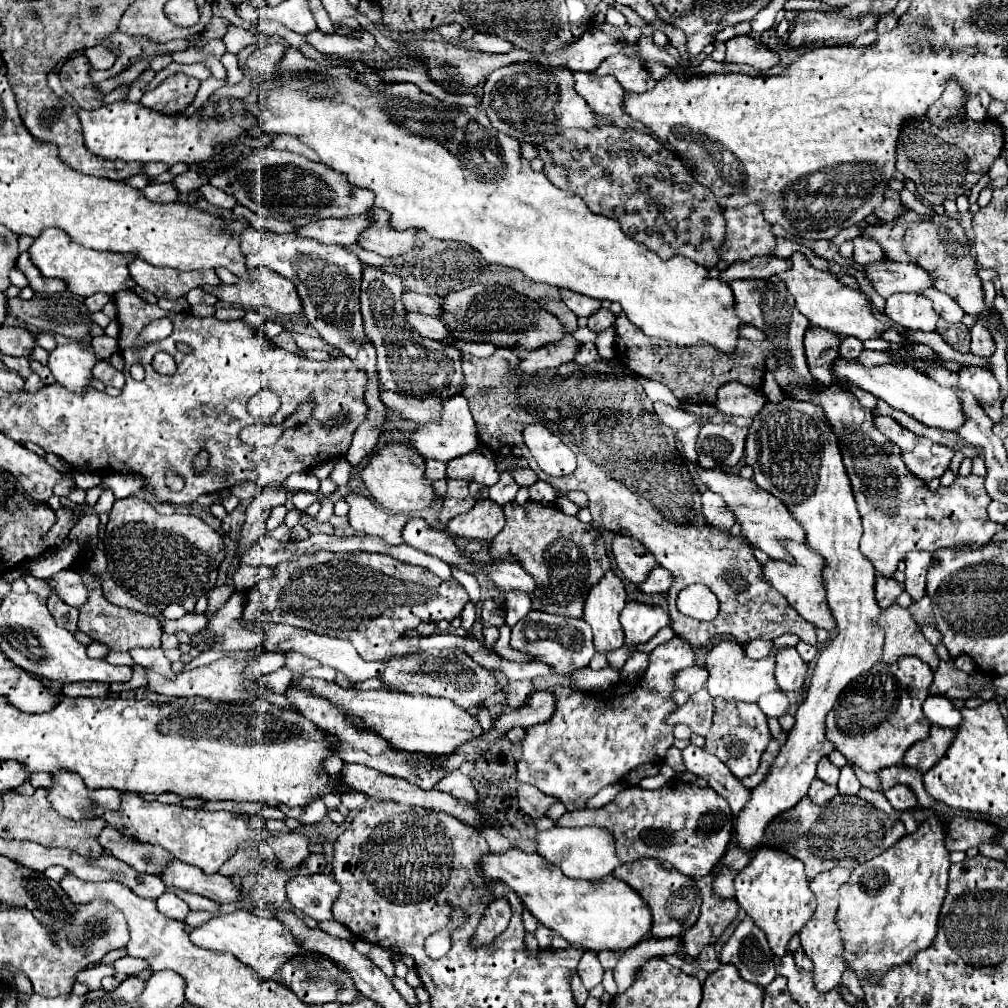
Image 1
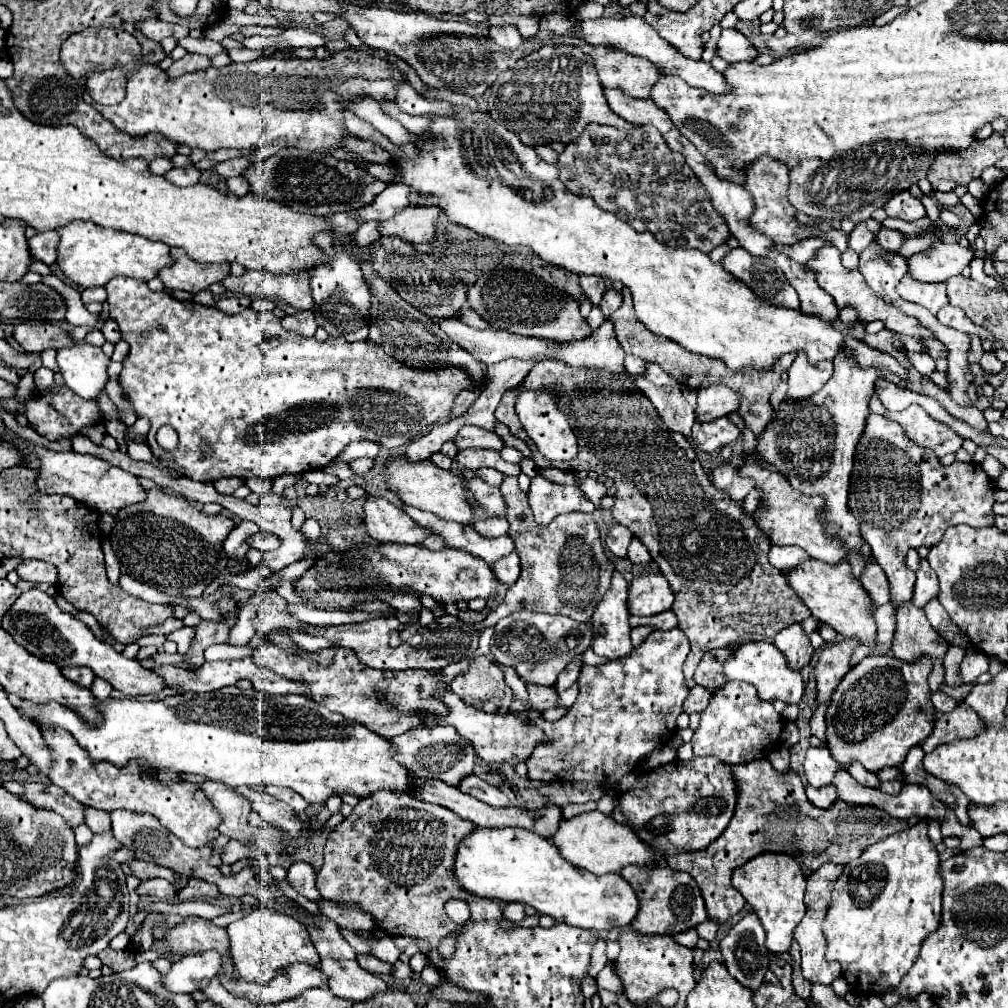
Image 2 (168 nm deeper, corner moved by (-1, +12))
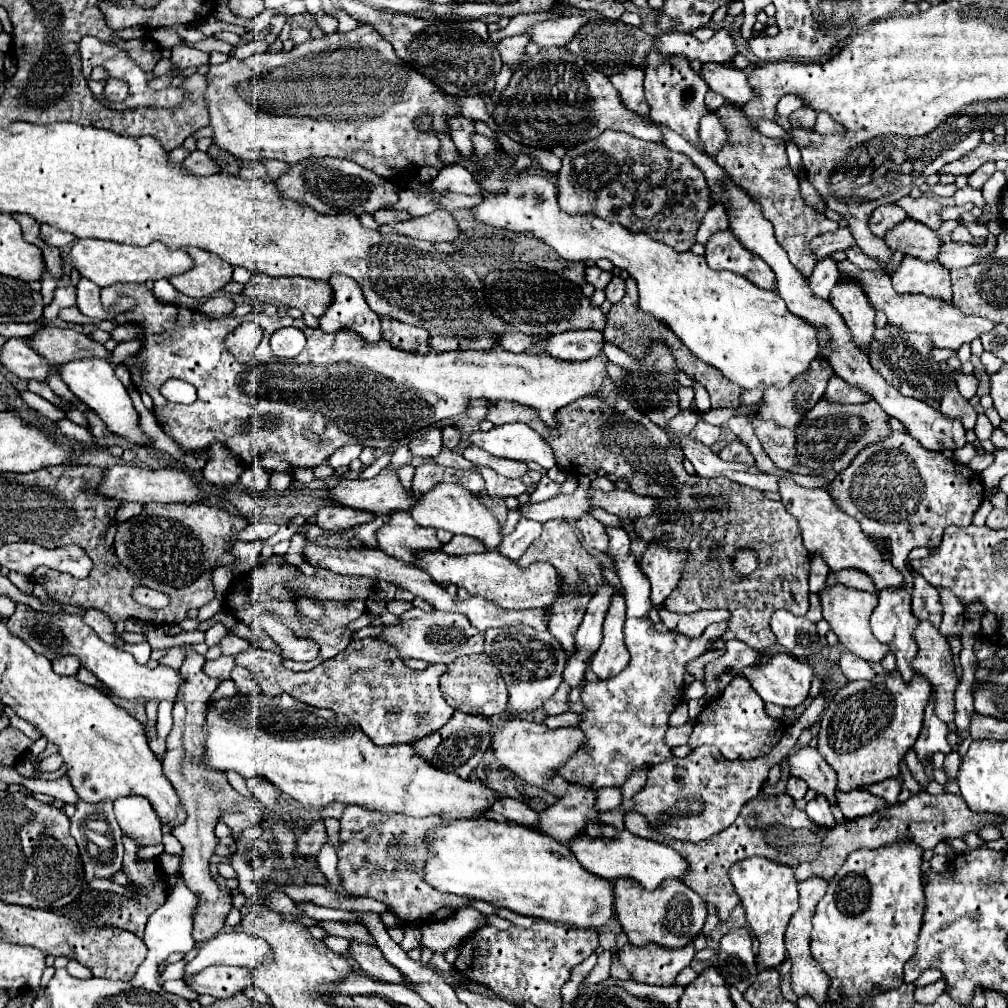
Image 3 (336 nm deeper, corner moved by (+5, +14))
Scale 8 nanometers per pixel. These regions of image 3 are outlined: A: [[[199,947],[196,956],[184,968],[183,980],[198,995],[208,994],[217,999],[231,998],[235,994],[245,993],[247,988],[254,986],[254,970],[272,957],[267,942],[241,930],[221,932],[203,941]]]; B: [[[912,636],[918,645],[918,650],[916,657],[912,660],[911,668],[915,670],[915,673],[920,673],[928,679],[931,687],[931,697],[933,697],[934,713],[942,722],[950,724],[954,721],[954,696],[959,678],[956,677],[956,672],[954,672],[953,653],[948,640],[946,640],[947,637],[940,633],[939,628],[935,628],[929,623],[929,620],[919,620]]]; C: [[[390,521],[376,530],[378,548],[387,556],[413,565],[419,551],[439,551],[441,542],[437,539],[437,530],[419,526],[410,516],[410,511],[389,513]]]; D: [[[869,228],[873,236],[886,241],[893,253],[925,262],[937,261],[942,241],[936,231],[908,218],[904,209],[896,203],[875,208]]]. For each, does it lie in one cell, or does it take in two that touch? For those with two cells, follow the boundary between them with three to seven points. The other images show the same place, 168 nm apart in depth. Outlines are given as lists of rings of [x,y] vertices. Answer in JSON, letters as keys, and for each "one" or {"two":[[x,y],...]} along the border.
{"A":{"two":[[253,972],[245,967],[236,965],[212,965],[196,973],[187,982]]},"B":"one","C":"one","D":{"two":[[906,216],[894,226],[884,238]]}}

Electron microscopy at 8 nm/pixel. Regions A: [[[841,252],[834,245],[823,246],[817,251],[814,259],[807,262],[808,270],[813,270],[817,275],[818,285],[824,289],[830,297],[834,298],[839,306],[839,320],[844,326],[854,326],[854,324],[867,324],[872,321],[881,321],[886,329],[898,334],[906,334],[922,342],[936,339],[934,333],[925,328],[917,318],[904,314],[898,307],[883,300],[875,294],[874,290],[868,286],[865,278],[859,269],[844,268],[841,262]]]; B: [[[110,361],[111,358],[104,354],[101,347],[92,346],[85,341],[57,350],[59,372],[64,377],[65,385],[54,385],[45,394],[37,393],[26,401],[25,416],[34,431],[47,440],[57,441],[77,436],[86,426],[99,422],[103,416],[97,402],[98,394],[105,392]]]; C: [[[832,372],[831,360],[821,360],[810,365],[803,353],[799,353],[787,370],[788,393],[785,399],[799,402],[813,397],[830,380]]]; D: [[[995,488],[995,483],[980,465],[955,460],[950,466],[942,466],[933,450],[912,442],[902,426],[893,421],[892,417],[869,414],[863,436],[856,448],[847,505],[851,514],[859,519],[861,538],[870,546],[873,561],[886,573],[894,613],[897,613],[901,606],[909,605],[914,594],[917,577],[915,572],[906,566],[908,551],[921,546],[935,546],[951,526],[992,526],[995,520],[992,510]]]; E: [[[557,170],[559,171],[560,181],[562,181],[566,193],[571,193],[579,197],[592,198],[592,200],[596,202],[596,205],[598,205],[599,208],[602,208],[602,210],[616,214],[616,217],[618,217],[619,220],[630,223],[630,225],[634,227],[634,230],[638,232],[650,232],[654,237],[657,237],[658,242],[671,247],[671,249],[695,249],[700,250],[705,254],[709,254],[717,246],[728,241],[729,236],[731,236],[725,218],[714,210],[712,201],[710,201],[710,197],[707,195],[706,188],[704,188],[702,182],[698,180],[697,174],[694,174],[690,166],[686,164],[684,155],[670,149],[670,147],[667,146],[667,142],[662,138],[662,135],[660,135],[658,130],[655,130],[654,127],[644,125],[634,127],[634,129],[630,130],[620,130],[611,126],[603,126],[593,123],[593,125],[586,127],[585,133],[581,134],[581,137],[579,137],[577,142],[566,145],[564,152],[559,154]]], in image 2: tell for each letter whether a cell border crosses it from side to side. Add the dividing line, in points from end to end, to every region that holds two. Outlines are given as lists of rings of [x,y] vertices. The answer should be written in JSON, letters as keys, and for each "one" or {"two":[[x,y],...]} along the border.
{"A":{"two":[[839,309],[845,305],[851,305],[865,323]]},"B":{"two":[[64,385],[80,397],[96,401]]},"C":"one","D":"one","E":"one"}

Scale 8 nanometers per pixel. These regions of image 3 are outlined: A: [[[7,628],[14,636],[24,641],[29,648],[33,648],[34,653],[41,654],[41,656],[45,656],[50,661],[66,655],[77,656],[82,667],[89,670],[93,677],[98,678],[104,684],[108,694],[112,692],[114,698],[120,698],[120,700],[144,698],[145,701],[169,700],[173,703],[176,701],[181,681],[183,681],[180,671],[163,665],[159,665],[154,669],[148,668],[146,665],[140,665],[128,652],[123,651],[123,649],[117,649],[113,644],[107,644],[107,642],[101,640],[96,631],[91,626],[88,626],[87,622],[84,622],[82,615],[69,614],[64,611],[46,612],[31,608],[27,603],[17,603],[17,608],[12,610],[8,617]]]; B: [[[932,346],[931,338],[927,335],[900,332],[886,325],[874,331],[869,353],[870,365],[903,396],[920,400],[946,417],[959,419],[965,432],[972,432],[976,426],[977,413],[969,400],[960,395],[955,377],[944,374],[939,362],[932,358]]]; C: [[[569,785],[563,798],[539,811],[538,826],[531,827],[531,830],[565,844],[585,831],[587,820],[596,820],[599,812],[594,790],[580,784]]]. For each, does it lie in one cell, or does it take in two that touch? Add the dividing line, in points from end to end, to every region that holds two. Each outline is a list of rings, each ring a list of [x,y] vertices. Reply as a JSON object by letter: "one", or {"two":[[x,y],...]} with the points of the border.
{"A":"one","B":"one","C":"one"}

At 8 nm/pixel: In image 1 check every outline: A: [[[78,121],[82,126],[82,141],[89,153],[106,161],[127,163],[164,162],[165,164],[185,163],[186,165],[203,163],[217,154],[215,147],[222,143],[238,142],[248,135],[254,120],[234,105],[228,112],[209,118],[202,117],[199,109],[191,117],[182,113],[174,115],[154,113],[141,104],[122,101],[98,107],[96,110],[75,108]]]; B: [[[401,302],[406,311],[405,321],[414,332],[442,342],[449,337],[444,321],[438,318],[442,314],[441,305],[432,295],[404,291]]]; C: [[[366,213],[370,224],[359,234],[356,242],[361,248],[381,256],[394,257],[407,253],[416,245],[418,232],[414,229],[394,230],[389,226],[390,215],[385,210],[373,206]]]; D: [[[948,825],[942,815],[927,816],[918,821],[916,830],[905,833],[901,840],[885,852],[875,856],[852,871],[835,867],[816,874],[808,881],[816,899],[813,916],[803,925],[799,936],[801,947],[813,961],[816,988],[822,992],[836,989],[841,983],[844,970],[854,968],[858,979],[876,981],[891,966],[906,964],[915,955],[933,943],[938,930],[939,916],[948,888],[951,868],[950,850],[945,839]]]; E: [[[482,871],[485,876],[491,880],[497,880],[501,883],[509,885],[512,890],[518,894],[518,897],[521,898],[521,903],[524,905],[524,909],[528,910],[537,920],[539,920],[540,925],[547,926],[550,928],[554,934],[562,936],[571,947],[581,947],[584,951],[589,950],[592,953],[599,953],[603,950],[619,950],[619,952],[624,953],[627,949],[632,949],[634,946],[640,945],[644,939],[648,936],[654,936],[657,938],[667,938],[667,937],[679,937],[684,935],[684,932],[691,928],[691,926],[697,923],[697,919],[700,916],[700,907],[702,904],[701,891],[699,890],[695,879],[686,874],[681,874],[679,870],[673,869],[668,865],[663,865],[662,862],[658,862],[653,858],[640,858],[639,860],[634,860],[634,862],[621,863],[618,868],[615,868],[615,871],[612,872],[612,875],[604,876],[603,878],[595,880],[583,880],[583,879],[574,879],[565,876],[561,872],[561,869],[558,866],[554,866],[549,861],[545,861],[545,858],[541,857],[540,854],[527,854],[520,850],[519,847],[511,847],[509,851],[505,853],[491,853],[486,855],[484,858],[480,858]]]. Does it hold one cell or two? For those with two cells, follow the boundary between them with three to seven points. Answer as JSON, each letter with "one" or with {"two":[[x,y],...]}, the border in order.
{"A":"one","B":{"two":[[406,312],[417,311],[437,317]]},"C":"one","D":{"two":[[852,871],[848,879],[838,889],[835,919],[844,945],[843,956],[848,966]]},"E":{"two":[[611,875],[615,875],[625,881],[646,903],[652,915],[651,935]]}}

